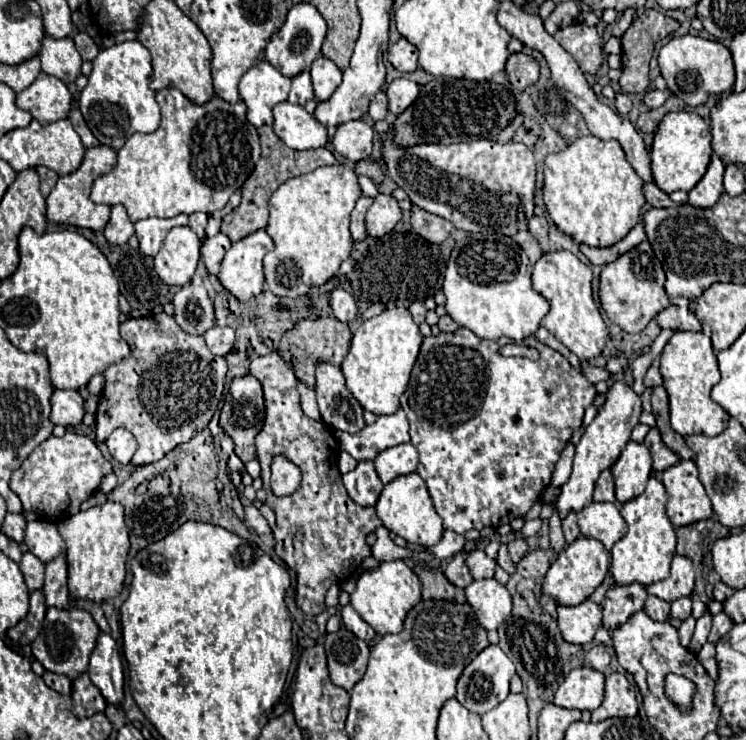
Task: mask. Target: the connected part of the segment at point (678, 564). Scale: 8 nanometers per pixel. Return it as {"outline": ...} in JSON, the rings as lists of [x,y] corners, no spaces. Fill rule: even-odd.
{"outline":[[[677,554],[673,558],[673,562],[671,562],[669,578],[647,586],[647,592],[653,594],[653,596],[657,594],[661,600],[673,602],[673,600],[677,600],[681,596],[691,596],[693,586],[695,586],[693,564],[691,564],[691,560],[687,556],[679,556]]]}

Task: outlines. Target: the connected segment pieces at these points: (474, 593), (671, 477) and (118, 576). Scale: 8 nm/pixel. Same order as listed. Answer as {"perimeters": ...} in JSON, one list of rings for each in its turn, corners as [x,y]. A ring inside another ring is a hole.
{"perimeters":[[[[495,578],[475,580],[465,588],[465,596],[485,630],[497,630],[511,614],[511,594]]],[[[681,460],[677,466],[667,468],[661,482],[669,494],[667,516],[675,528],[713,516],[711,500],[697,478],[697,466],[693,460]]],[[[105,502],[57,524],[61,538],[67,544],[67,566],[69,566],[69,594],[77,600],[103,602],[117,596],[123,590],[127,574],[127,552],[129,534],[123,520],[123,506]]]]}

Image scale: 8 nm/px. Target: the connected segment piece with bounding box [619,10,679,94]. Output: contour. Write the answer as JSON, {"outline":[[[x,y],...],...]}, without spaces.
{"outline":[[[645,10],[629,28],[627,32],[623,34],[621,38],[621,44],[623,44],[623,52],[621,52],[621,58],[623,58],[623,76],[619,78],[619,86],[623,92],[627,94],[643,94],[649,86],[649,60],[653,56],[653,48],[655,48],[655,42],[673,34],[675,30],[679,28],[679,22],[661,14],[659,10]]]}

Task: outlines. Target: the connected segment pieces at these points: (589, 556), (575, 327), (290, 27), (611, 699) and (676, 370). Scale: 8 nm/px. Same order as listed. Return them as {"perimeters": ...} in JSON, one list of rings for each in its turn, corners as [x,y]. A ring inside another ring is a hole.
{"perimeters":[[[[579,536],[575,542],[567,544],[557,560],[549,566],[543,580],[543,594],[551,596],[559,606],[577,606],[587,600],[605,580],[609,570],[609,552],[603,542],[587,536]]],[[[567,250],[547,252],[535,262],[531,280],[533,280],[533,290],[545,296],[551,306],[545,318],[541,320],[541,326],[545,326],[579,360],[597,358],[607,344],[609,330],[601,318],[599,308],[593,302],[593,292],[591,292],[593,274],[589,266],[585,266],[573,252]]],[[[301,2],[289,10],[287,20],[281,26],[281,30],[277,34],[273,34],[271,42],[265,48],[265,60],[273,68],[283,72],[283,76],[293,78],[299,72],[303,72],[305,68],[309,68],[311,62],[321,54],[321,44],[325,40],[325,32],[327,32],[327,24],[323,20],[323,16],[317,12],[317,8]]],[[[617,672],[607,674],[605,680],[605,700],[603,704],[591,712],[591,722],[601,722],[605,718],[627,718],[637,714],[637,698],[631,682]]],[[[675,332],[661,354],[659,372],[663,378],[663,386],[669,394],[671,426],[675,432],[679,432],[681,436],[717,436],[727,428],[729,414],[711,400],[711,388],[719,382],[721,374],[709,336],[701,332]]]]}

